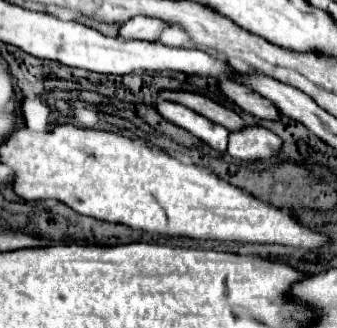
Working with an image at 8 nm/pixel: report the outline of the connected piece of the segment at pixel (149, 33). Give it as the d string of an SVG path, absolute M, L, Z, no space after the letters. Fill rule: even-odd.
M136 15L130 21L126 21L120 29L120 37L122 39L144 39L144 41L156 41L162 33L162 29L166 29L168 23L158 19L158 17L144 17L144 15Z

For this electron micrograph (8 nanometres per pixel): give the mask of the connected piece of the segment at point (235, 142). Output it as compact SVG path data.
M248 123L238 131L230 131L228 153L238 161L266 159L278 153L282 139L260 123Z

